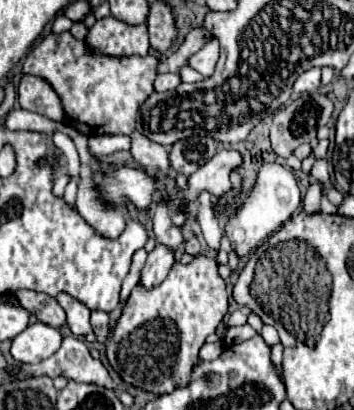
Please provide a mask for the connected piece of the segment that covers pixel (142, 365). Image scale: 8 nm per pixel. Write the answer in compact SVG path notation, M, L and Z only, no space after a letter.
M195 256L193 262L181 264L175 262L169 276L153 288L137 284L117 320L111 340L107 340L107 360L119 378L135 388L153 394L169 394L175 388L183 388L191 382L191 372L199 364L199 350L205 344L207 336L215 332L229 310L229 294L225 280L217 272L217 260L207 256Z

